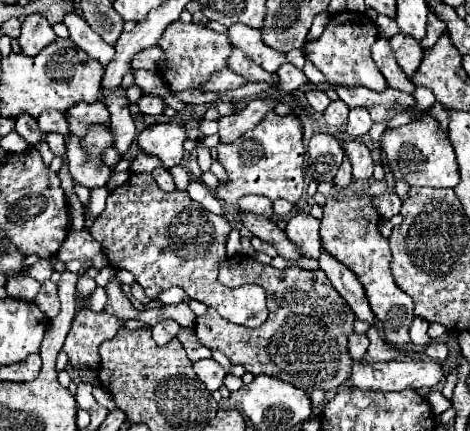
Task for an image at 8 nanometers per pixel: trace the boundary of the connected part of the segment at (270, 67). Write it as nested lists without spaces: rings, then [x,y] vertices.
[[[239,23],[231,25],[227,35],[229,35],[233,47],[243,49],[257,65],[261,65],[269,73],[277,73],[277,69],[285,63],[293,63],[297,69],[303,69],[303,65],[305,65],[305,57],[303,57],[301,49],[293,49],[287,53],[273,51],[271,47],[267,47],[263,43],[261,31],[255,31],[247,25],[239,25]]]

